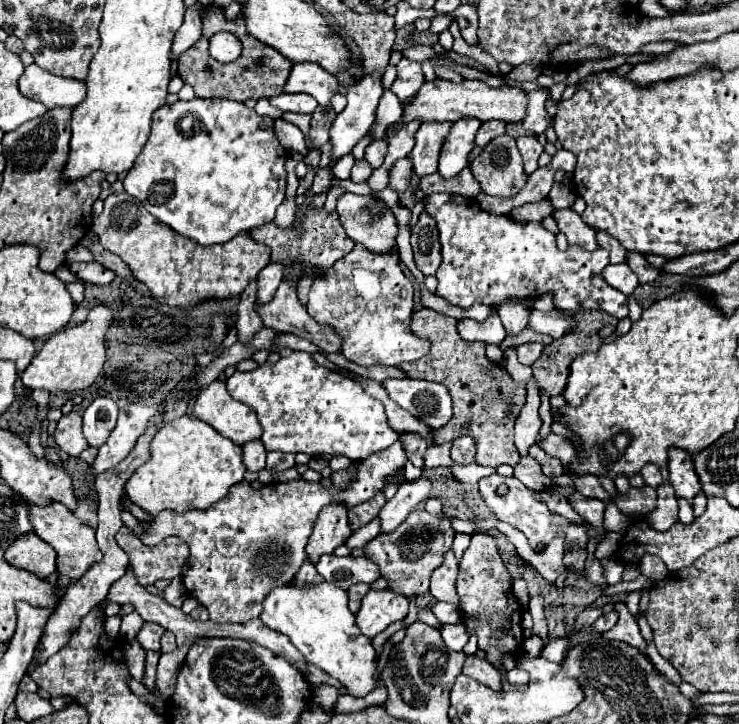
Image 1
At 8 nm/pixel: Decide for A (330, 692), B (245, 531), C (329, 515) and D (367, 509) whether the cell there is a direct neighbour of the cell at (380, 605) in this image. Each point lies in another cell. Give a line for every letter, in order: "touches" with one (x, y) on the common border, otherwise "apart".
A: apart
B: apart
C: apart
D: apart

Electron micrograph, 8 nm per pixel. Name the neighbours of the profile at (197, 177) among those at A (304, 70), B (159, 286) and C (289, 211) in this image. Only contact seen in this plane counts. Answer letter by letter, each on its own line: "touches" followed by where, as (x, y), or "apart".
A: apart
B: touches (174, 229)
C: touches (276, 209)

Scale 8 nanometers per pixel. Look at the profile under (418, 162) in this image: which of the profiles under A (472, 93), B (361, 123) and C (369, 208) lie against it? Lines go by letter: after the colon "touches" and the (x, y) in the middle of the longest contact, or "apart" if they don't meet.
A: touches (437, 121)
B: apart
C: apart

